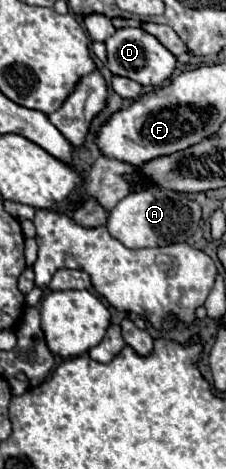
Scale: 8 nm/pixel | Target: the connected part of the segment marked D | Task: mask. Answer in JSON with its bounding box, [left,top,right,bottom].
[105,29,175,85]

